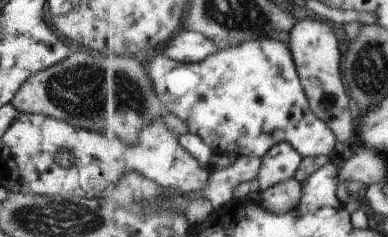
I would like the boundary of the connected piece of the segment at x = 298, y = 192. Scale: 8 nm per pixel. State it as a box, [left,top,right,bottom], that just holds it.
[260,178,303,214]

